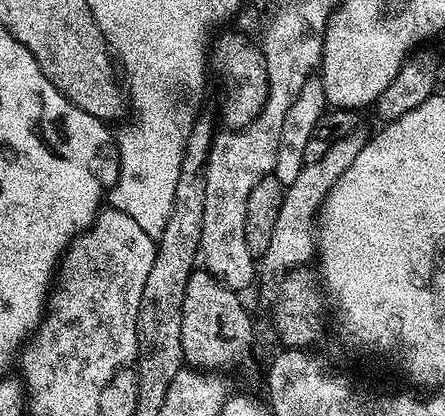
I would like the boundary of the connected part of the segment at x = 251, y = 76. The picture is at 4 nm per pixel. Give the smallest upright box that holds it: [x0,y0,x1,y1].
[211,31,269,129]

